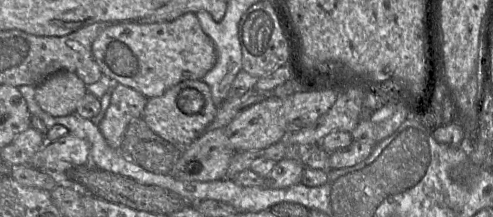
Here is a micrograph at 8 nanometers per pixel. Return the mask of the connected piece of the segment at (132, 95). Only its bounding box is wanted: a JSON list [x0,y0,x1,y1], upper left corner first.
[98,84,148,150]

